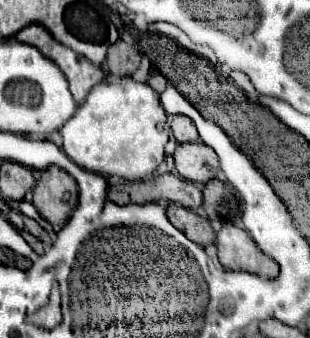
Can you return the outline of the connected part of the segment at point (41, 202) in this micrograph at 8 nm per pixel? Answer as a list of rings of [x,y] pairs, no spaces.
[[[58,167],[42,171],[42,179],[32,191],[32,203],[46,221],[50,221],[54,227],[62,227],[74,211],[76,201],[78,187],[74,177],[70,177],[64,169]]]

